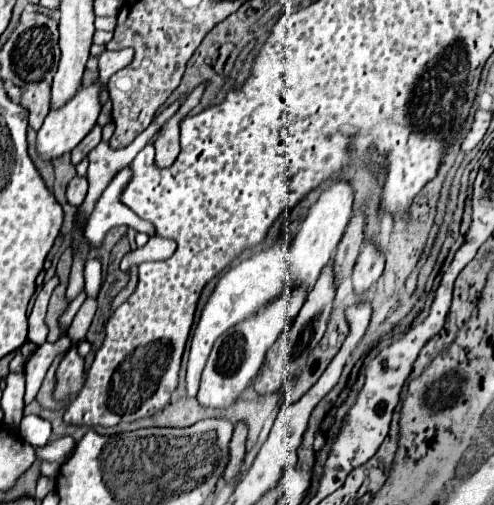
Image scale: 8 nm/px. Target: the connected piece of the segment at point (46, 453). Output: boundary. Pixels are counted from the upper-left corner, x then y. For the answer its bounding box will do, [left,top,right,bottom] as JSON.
[36,436,76,464]

